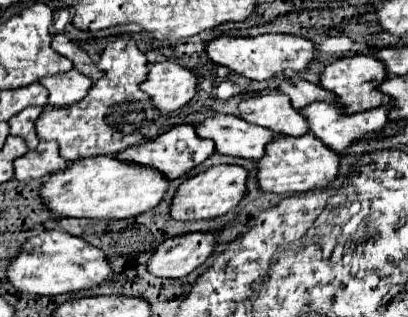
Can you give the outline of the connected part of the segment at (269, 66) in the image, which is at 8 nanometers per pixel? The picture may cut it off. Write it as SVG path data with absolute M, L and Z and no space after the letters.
M221 35L213 39L207 45L207 53L213 63L225 65L227 69L255 79L255 81L265 81L271 79L277 73L293 71L293 73L305 73L309 63L315 59L317 47L313 41L297 37L297 35L259 35L259 37L229 37Z

